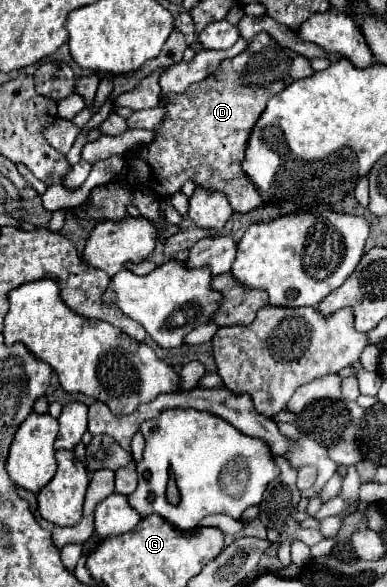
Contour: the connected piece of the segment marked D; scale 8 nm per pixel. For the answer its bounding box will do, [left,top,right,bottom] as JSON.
[130,34,314,214]

